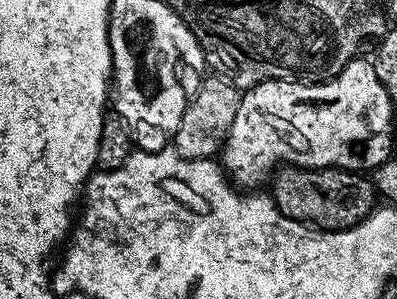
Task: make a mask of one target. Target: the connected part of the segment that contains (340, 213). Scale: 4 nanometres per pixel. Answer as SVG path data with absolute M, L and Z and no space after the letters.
M285 165L272 176L271 198L288 219L300 223L308 223L311 227L319 227L322 231L345 231L354 227L375 210L375 188L372 178L356 171L346 171L344 167L298 167Z

